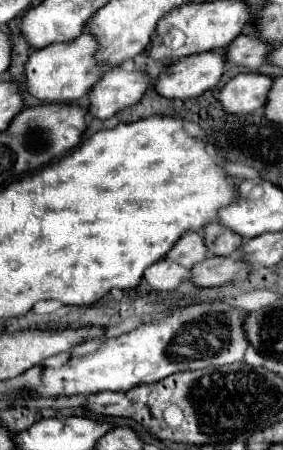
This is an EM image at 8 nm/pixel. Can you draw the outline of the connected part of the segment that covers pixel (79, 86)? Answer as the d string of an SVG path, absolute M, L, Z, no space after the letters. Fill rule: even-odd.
M84 31L80 37L68 43L52 43L44 49L36 49L26 63L26 87L28 93L40 101L76 101L90 93L94 83L104 75L104 67L96 61L98 41L92 33Z

